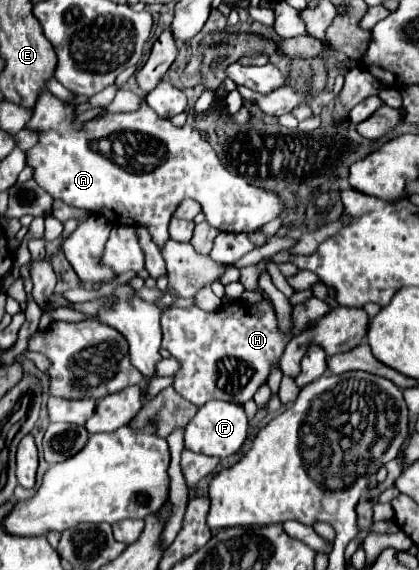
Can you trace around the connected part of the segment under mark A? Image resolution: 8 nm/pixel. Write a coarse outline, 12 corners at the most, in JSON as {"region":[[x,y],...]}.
{"region":[[43,92],[25,128],[53,198],[149,228],[201,204],[253,232],[277,192],[231,174],[191,122],[137,112],[79,122]]}

